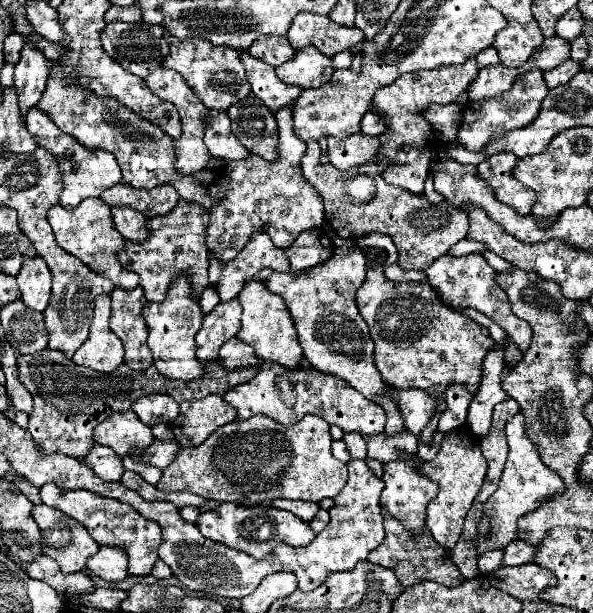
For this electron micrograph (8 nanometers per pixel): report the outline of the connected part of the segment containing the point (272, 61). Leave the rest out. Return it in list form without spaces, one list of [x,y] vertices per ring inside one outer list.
[[[263,35],[249,47],[249,53],[257,59],[263,59],[265,63],[277,67],[285,61],[291,61],[295,57],[295,49],[289,45],[287,37],[277,35]]]

